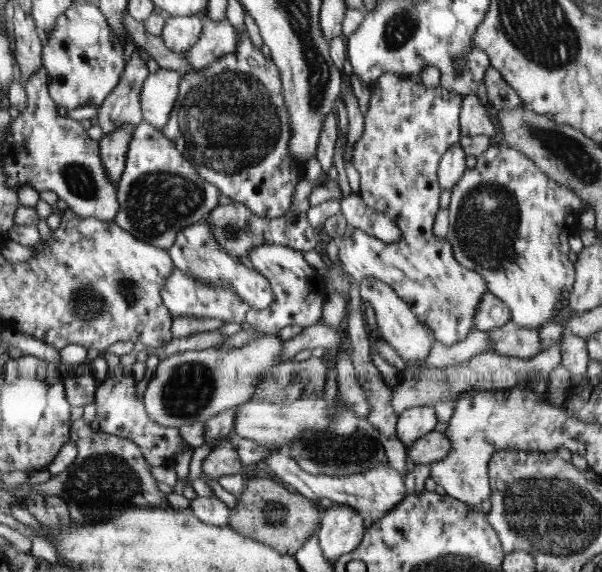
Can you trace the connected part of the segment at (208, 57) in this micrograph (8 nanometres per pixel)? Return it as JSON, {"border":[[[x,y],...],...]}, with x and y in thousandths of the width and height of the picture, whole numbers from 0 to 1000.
{"border":[[[341,30],[336,65],[302,96],[316,108],[319,122],[336,122],[369,98],[392,91],[395,70],[394,51],[377,33],[352,37]]]}

